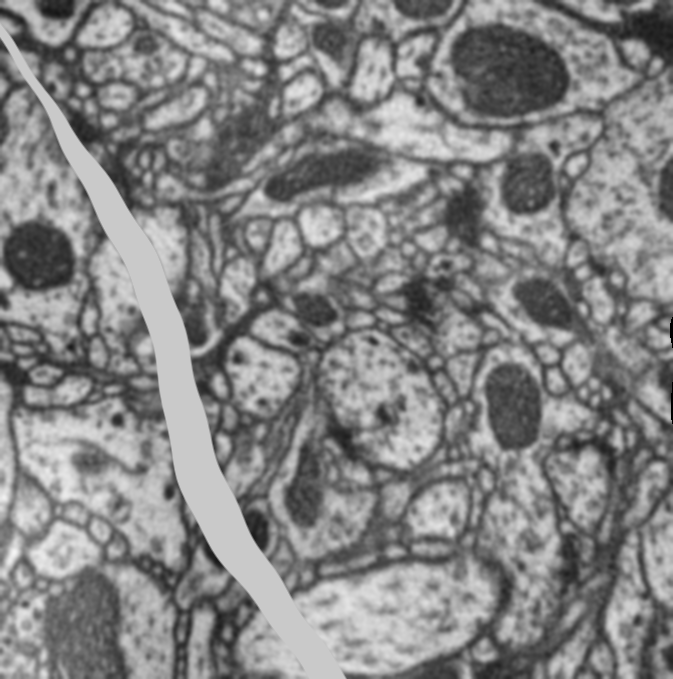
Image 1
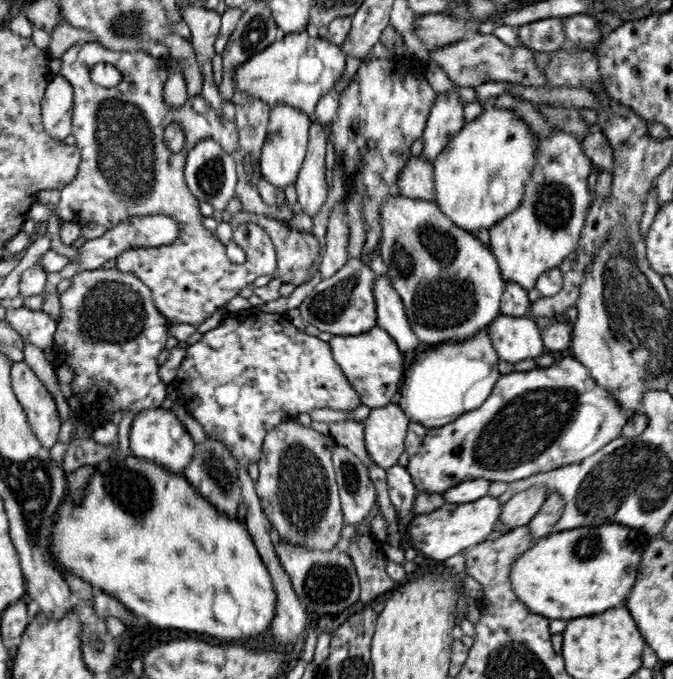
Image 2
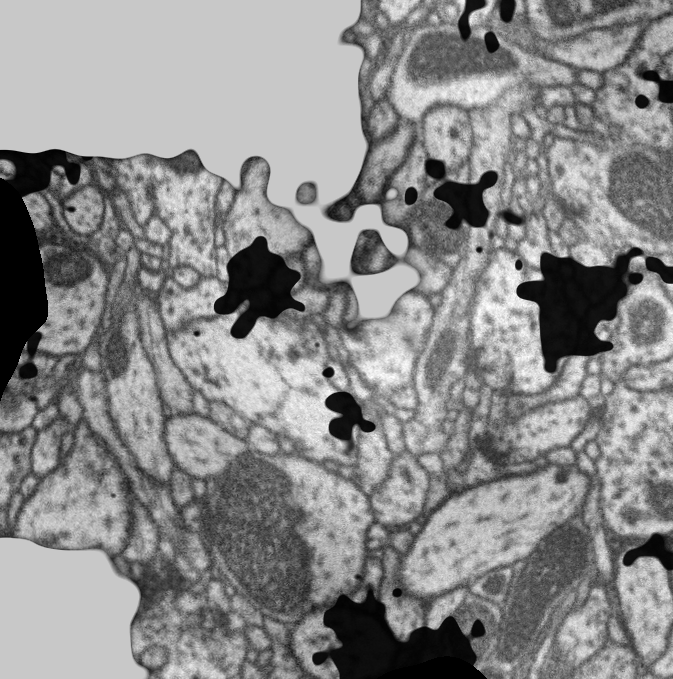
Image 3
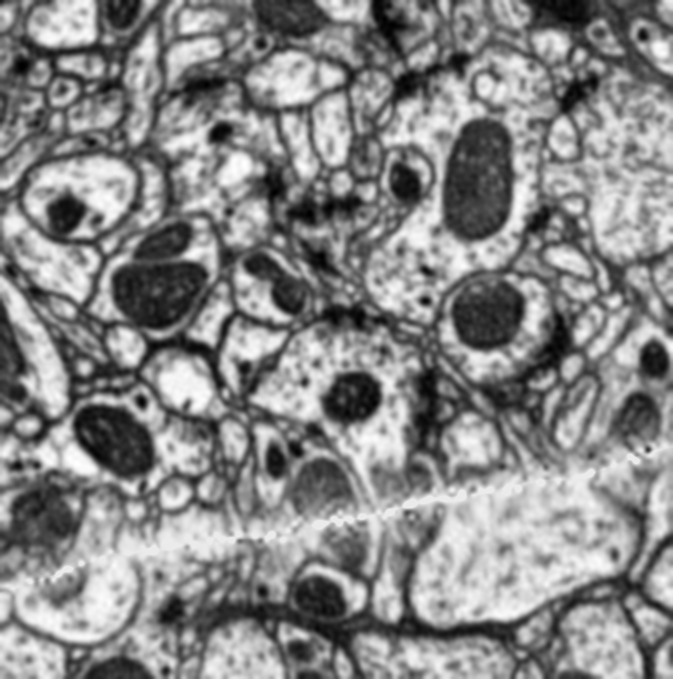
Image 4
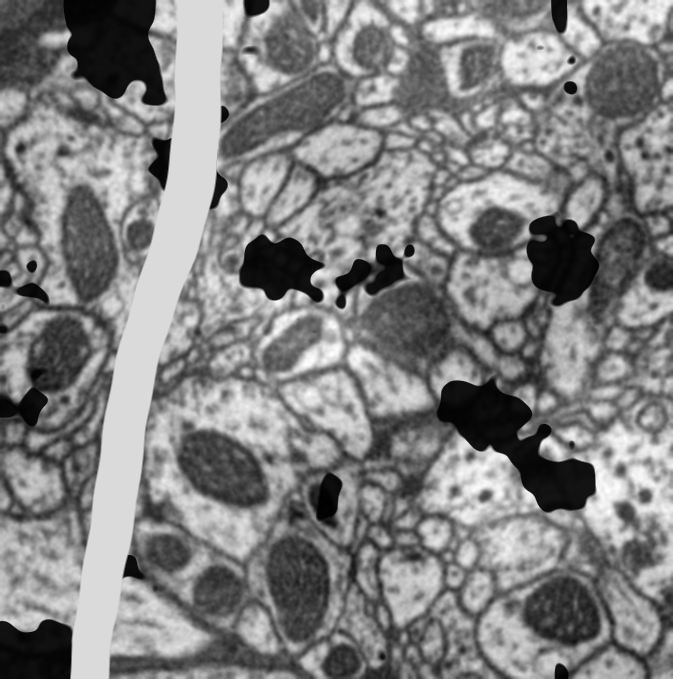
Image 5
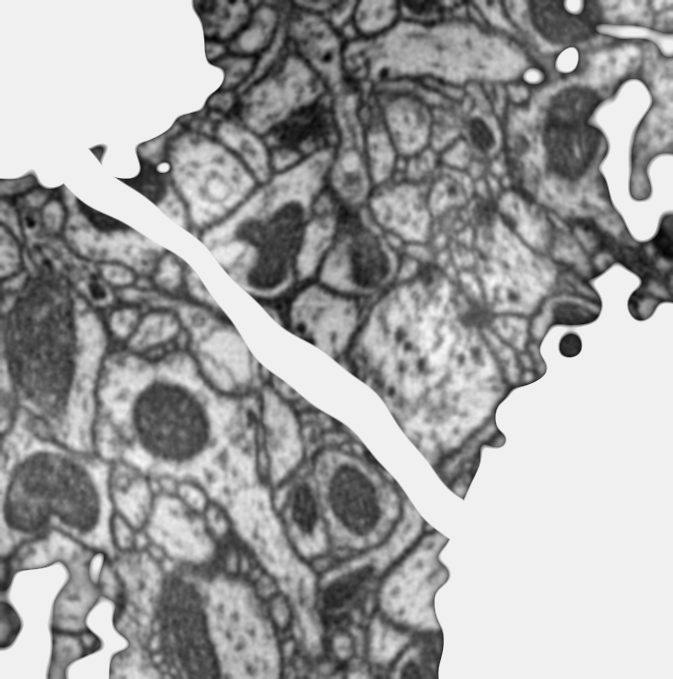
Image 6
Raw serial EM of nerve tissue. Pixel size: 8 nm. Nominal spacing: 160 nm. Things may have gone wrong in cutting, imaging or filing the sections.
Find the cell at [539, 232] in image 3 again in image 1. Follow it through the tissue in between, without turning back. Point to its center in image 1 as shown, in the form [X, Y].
[406, 336]

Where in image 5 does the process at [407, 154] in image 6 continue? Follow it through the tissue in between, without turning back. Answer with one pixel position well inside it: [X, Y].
[262, 179]

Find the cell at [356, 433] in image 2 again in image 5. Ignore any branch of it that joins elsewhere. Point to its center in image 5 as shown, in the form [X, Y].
[365, 573]

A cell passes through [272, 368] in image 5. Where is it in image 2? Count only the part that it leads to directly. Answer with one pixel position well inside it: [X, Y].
[341, 306]

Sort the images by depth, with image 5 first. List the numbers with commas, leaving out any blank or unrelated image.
5, 4, 2, 6, 1, 3

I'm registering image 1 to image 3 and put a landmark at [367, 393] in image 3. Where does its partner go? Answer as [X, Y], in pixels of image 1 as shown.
[244, 448]

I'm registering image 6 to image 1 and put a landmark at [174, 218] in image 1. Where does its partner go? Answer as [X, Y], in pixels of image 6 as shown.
[252, 163]

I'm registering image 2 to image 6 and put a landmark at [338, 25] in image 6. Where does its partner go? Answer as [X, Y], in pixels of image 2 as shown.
[334, 30]

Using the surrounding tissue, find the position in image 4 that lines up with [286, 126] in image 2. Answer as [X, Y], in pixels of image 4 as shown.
[330, 126]

